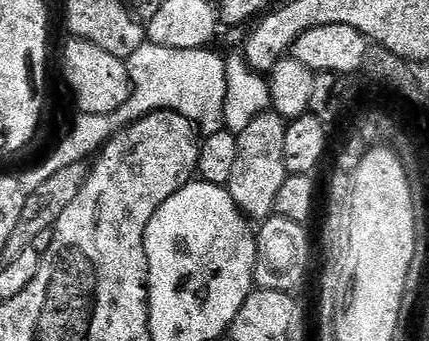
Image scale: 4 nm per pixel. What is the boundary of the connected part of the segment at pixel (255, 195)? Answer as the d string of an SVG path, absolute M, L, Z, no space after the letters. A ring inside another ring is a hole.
M261 113L249 121L246 129L237 135L237 160L226 187L239 211L248 219L266 220L275 214L277 192L281 192L281 184L285 184L288 175L285 168L287 124L288 119L277 113Z

